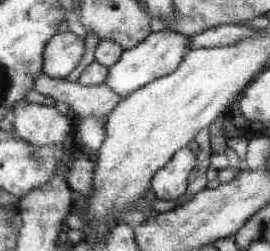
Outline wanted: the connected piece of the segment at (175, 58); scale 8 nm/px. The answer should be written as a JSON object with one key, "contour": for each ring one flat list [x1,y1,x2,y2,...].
{"contour":[[169,30,152,33,137,47,126,49,123,52,121,59,109,68,109,77,106,84,115,93,119,93,122,99,127,99,131,93,135,93,152,81,175,71,175,68,181,62,181,58,188,51,187,44,189,44,189,39,190,37]]}

